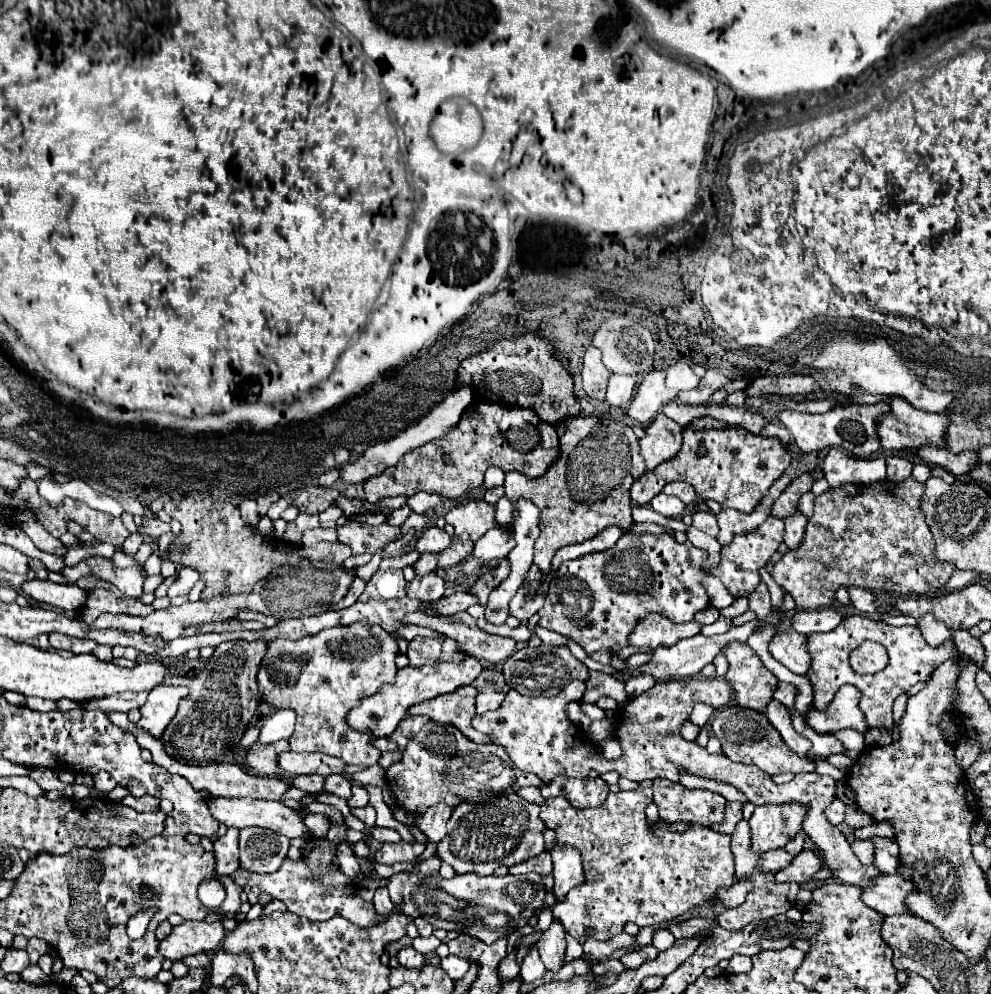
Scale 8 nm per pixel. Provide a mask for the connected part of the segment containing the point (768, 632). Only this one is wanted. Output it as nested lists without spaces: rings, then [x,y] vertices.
[[[763,626],[761,629],[754,632],[747,640],[747,644],[759,655],[760,658],[765,658],[768,651],[768,645],[774,635],[774,630],[769,626]]]

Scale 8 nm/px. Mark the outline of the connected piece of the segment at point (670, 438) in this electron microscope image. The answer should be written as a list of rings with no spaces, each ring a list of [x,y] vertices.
[[[663,412],[649,424],[647,436],[639,440],[641,456],[647,470],[653,470],[657,464],[679,454],[683,442],[683,426],[667,418]]]

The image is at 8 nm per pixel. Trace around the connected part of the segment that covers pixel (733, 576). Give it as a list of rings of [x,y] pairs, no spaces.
[[[769,516],[757,530],[749,534],[735,534],[727,546],[721,546],[721,562],[717,564],[717,580],[721,580],[735,598],[747,596],[761,584],[759,570],[767,566],[767,562],[777,552],[781,542],[783,542],[783,520],[775,516]]]

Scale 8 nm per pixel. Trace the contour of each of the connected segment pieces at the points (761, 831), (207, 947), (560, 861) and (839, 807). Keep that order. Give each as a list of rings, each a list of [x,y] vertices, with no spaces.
[[[789,802],[781,806],[757,806],[751,824],[751,846],[755,852],[767,852],[785,846],[799,832],[803,832],[803,820],[809,806]]]
[[[187,920],[179,926],[173,926],[171,934],[161,940],[161,954],[169,960],[181,960],[187,954],[211,952],[217,950],[225,936],[225,928],[221,922],[197,922]]]
[[[555,842],[551,850],[551,858],[553,858],[553,878],[555,878],[553,892],[557,894],[559,900],[563,900],[563,896],[571,888],[585,882],[581,870],[581,854],[573,846],[561,846]]]
[[[835,798],[835,800],[827,806],[827,810],[825,810],[825,818],[827,818],[833,826],[837,826],[837,824],[841,824],[843,818],[845,818],[845,808],[847,808],[847,804],[843,804],[843,802],[839,802],[839,798]]]

